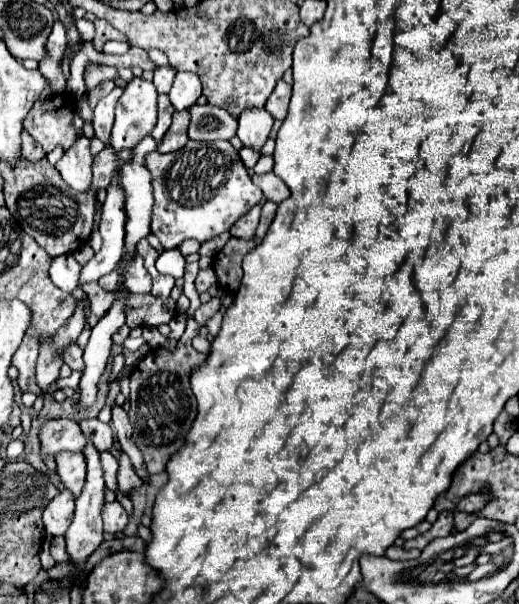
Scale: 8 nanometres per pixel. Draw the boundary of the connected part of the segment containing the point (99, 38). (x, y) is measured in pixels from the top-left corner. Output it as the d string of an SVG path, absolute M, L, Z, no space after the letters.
M95 19L95 36L94 36L94 47L100 51L102 49L102 45L104 45L104 41L116 40L116 41L127 41L127 37L120 33L120 31L116 31L108 21L104 19Z

